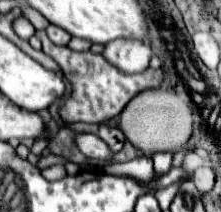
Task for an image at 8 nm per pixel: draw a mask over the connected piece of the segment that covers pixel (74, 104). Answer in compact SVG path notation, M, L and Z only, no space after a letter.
M37 31L35 35L41 39L43 51L61 65L65 79L71 83L71 95L69 95L69 99L65 99L65 103L59 109L59 115L65 123L77 123L77 121L105 123L105 121L117 117L121 113L121 109L125 109L125 105L137 93L145 91L145 89L157 89L157 85L161 85L161 81L163 81L161 67L159 69L147 67L145 73L127 75L127 73L121 73L115 65L109 65L109 61L105 61L105 57L101 57L101 53L91 53L91 51L79 53L69 47L53 45L45 31Z

